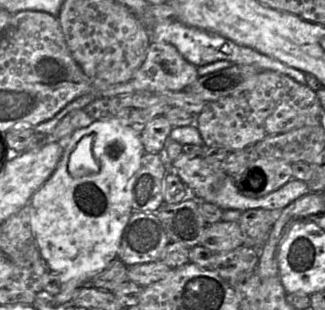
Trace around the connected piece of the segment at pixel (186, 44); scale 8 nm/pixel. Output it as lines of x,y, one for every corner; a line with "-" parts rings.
179,20
170,23
157,23
149,27
152,41
160,41
173,45
180,54
196,67
207,65
218,60
231,61
240,65
255,65
262,70
271,70
289,76
300,84
306,84
305,74
276,59
259,53
258,51
239,45
227,38
209,31
188,26

